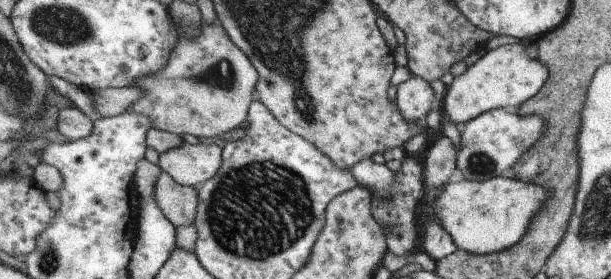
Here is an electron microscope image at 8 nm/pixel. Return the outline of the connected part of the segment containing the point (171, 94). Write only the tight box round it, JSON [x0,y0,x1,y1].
[128,20,258,139]

